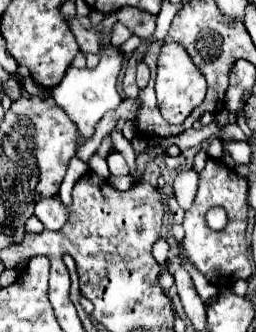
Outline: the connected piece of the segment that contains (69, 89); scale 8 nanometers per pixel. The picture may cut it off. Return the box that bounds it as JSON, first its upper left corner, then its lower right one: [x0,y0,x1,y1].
[52,42,126,150]

